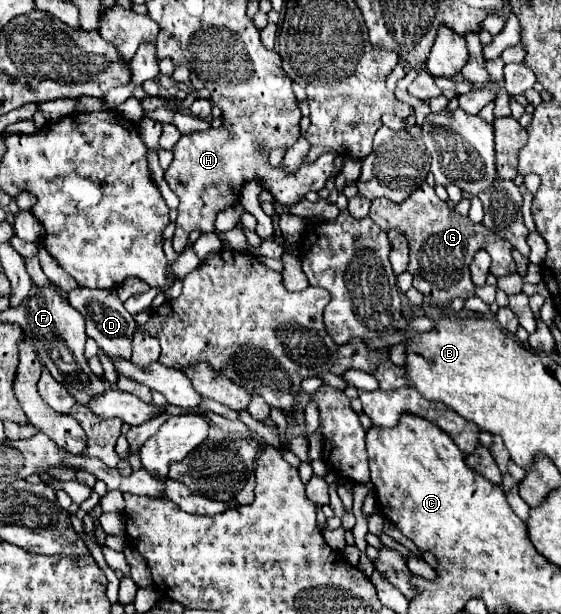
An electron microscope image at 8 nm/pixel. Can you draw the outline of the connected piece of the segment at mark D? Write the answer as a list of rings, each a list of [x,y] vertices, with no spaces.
[[[76,288],[76,290],[68,292],[68,300],[76,310],[82,312],[82,316],[86,320],[86,334],[96,340],[96,344],[102,348],[102,352],[106,356],[120,356],[120,358],[132,356],[132,334],[134,334],[136,322],[134,322],[132,314],[124,308],[124,302],[118,298],[116,290]]]

